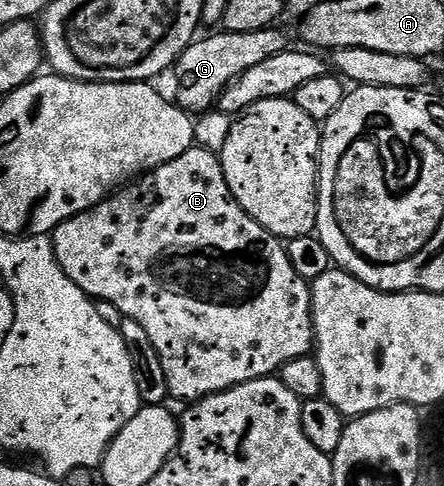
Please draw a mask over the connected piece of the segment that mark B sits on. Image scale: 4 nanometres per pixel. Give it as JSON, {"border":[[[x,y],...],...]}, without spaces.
{"border":[[[193,146],[186,150],[186,154],[174,158],[174,162],[166,162],[153,172],[143,173],[127,186],[113,192],[100,204],[95,204],[90,210],[62,222],[52,231],[50,239],[54,246],[54,254],[62,270],[66,270],[70,282],[77,284],[93,300],[97,302],[105,300],[106,303],[113,304],[121,312],[119,314],[121,317],[138,322],[138,326],[142,326],[142,330],[150,334],[150,342],[154,350],[158,350],[158,358],[166,374],[168,394],[173,401],[205,400],[207,396],[225,392],[239,384],[275,377],[280,368],[286,366],[286,362],[302,358],[313,351],[312,289],[309,281],[303,280],[294,271],[294,266],[290,266],[288,249],[280,237],[270,234],[261,224],[254,222],[254,218],[250,218],[250,214],[246,214],[242,206],[238,206],[234,194],[230,194],[230,186],[226,186],[226,174],[222,170],[217,153]]]}

